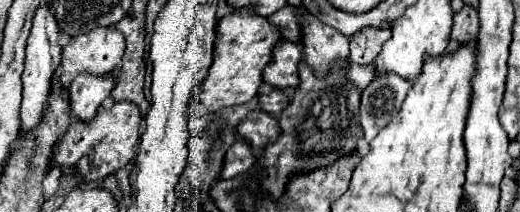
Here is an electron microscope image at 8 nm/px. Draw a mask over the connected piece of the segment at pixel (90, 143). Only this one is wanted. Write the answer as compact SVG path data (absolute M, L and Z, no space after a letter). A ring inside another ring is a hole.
M115 103L111 109L99 107L97 117L91 123L81 123L77 119L71 119L67 133L57 143L59 151L53 155L53 165L73 167L83 155L91 153L91 173L85 177L85 181L103 179L135 159L139 127L141 127L141 111L135 103Z

